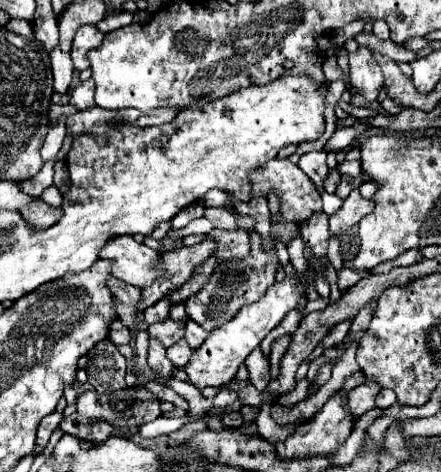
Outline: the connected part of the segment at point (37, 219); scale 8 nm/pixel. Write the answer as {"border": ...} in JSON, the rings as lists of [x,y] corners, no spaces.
{"border":[[[37,204],[37,208],[33,208],[33,212],[23,212],[21,216],[35,230],[47,230],[49,226],[53,226],[53,224],[57,224],[61,220],[63,210],[53,208],[49,204]]]}

